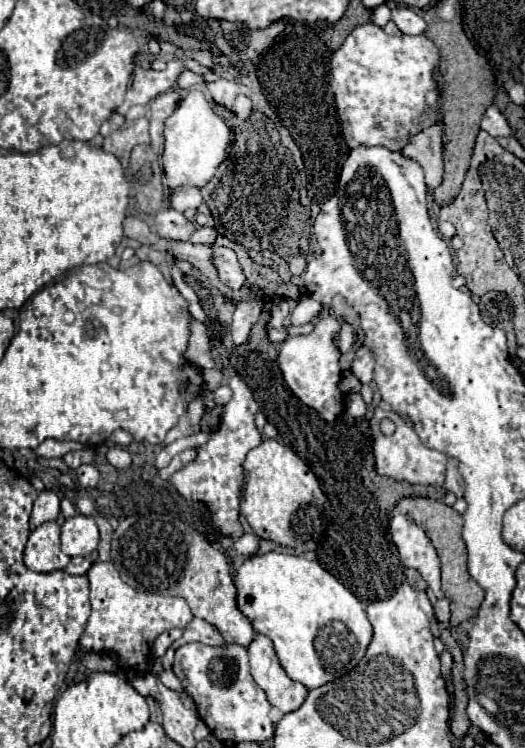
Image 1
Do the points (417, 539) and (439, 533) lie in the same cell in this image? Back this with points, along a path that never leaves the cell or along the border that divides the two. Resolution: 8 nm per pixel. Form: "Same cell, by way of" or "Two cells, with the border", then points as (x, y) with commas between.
Two cells, with the border (397, 512), (406, 515), (418, 526), (421, 526), (430, 537), (430, 540), (432, 540), (432, 544), (434, 544), (441, 562), (441, 587), (445, 597)

